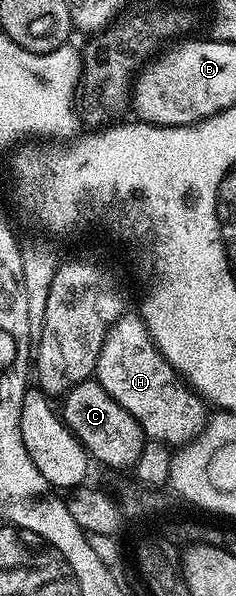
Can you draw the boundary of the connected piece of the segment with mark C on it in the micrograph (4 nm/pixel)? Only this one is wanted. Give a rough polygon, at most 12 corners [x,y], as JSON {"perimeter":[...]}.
{"perimeter":[[96,378],[59,415],[94,461],[132,469],[146,434]]}

